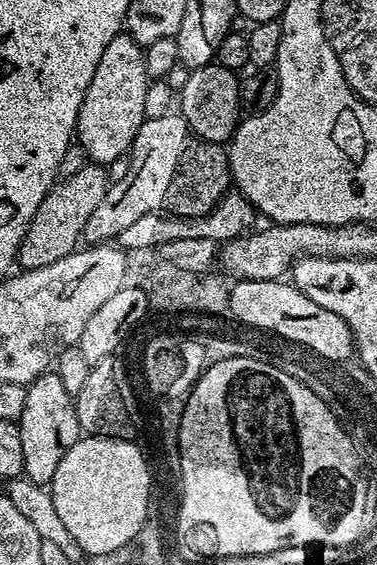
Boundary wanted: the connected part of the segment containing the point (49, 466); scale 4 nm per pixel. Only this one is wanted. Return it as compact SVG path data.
M54 371L41 373L26 388L26 407L19 419L22 439L23 476L45 487L51 486L54 471L62 463L62 455L79 441L82 430L76 414L74 395L62 385L62 379Z

